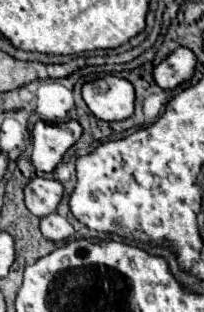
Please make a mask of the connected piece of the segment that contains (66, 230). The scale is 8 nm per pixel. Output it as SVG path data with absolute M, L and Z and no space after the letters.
M52 212L44 218L40 218L40 232L52 242L62 242L62 240L68 240L74 234L74 228L58 212Z

